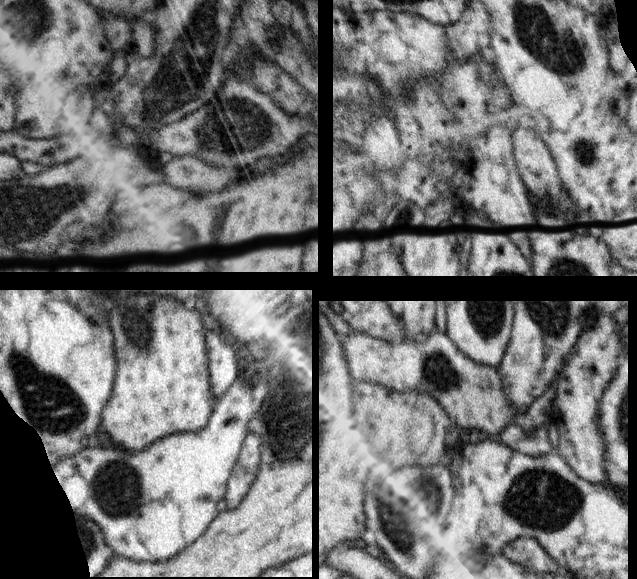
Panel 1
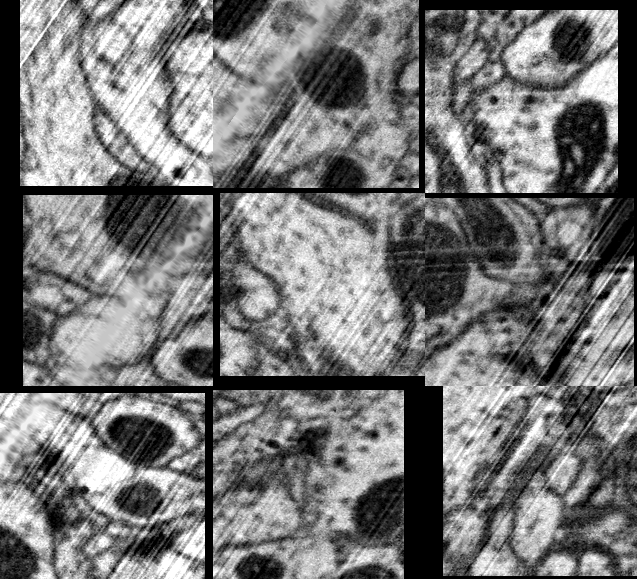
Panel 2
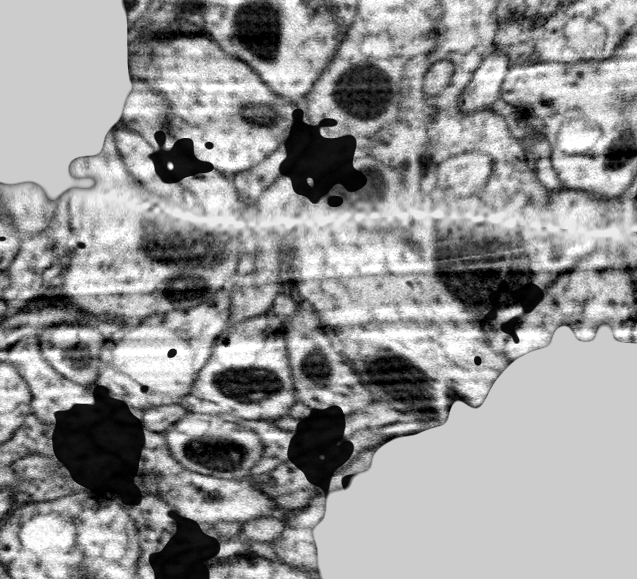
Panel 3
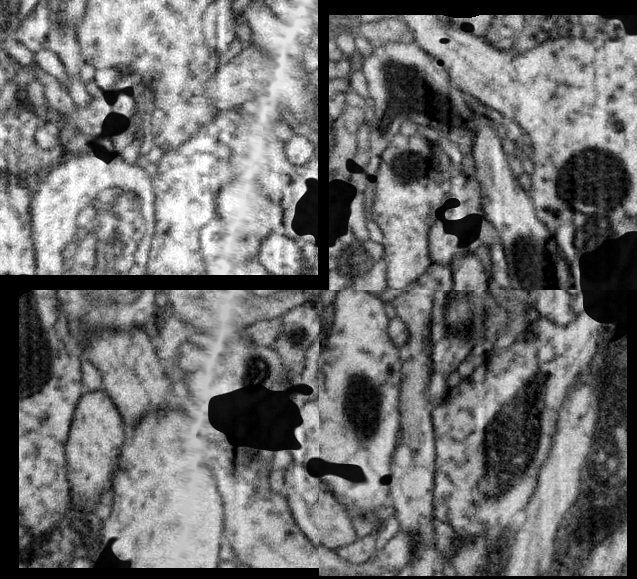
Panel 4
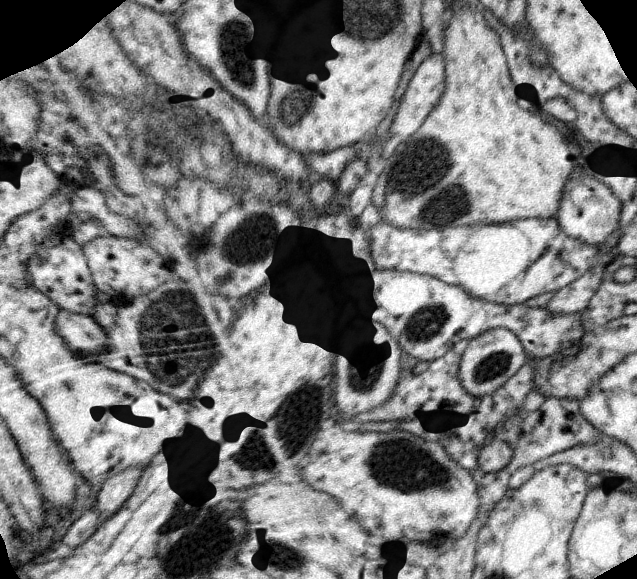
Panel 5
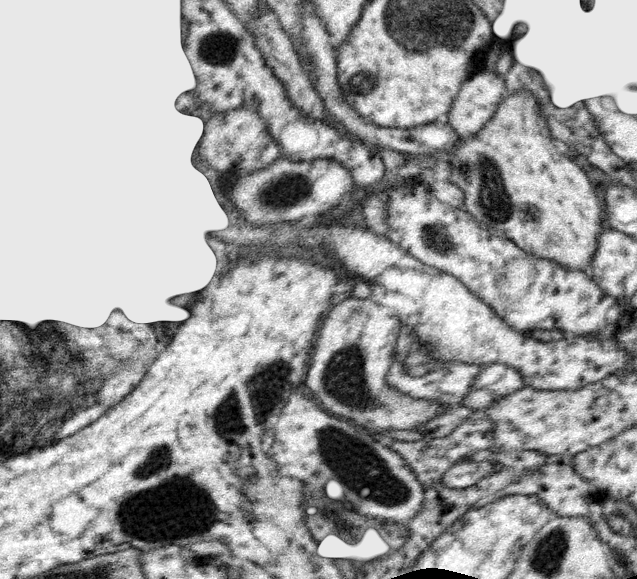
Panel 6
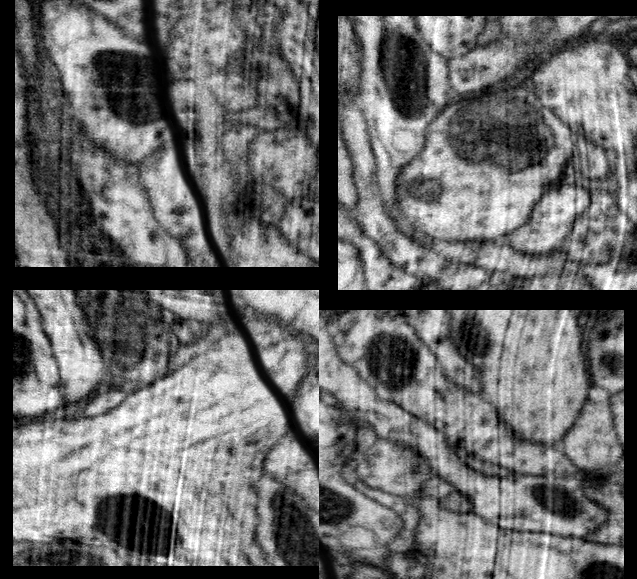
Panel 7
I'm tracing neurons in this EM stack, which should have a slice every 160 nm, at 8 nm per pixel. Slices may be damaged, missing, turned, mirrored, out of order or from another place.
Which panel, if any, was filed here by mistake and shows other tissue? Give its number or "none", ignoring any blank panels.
4

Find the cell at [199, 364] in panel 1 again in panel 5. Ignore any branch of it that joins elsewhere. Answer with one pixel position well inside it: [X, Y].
[335, 78]

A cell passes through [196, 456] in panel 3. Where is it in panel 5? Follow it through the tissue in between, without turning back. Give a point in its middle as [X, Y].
[493, 357]

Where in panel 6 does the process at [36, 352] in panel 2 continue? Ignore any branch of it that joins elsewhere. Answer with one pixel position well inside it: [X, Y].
[618, 265]

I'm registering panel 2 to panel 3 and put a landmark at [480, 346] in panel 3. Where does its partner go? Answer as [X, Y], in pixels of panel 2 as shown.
[409, 335]

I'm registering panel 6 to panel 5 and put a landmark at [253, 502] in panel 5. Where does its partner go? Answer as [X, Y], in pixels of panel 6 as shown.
[223, 475]

